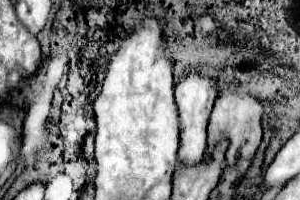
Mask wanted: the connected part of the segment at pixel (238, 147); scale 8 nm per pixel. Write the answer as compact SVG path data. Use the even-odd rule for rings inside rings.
M221 92L215 100L215 106L213 106L213 114L211 114L211 120L209 120L209 148L207 148L207 154L205 158L209 160L213 148L221 142L221 138L225 138L229 142L227 146L227 152L225 152L225 164L231 164L231 166L237 166L241 176L247 172L247 168L251 166L251 160L261 144L261 114L263 114L263 106L257 98L253 96L241 96L241 94L235 94L235 92Z

